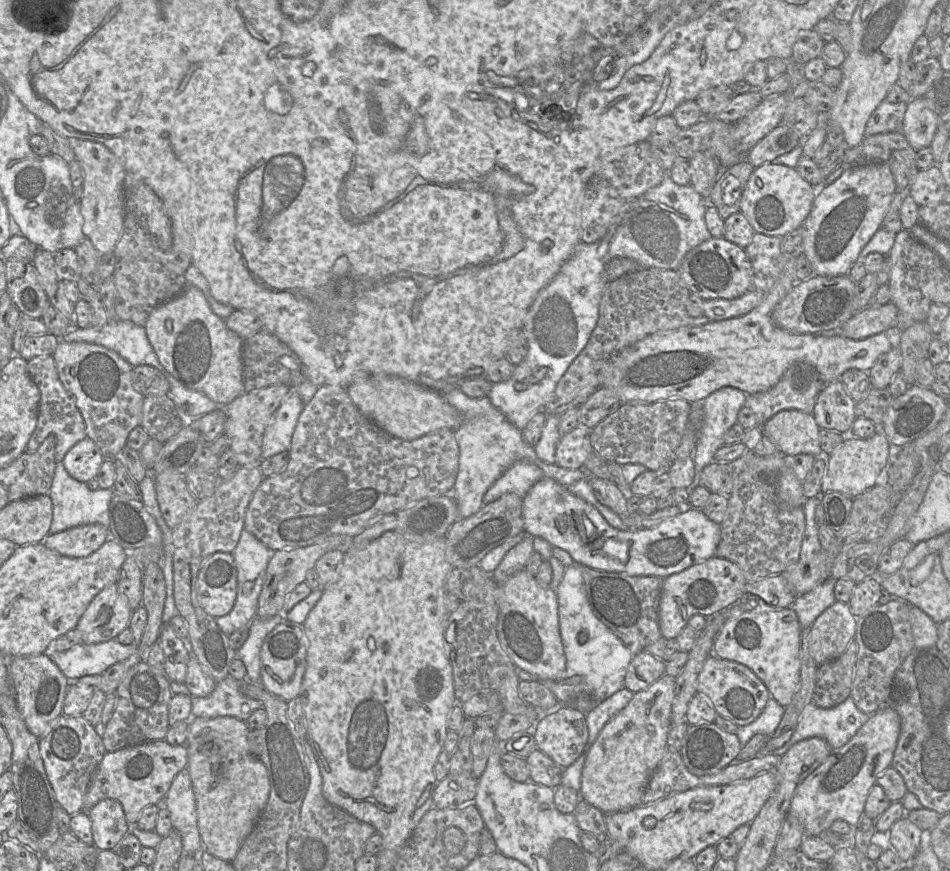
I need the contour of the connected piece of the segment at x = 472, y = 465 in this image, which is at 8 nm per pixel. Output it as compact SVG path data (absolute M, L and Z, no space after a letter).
M454 388L443 395L462 416L461 425L454 430L459 445L459 471L452 490L460 518L467 518L477 513L490 486L517 461L523 460L535 464L546 477L556 480L565 487L586 478L580 469L570 470L540 460L534 447L524 441L521 431L493 406L488 397L472 398L459 388Z

